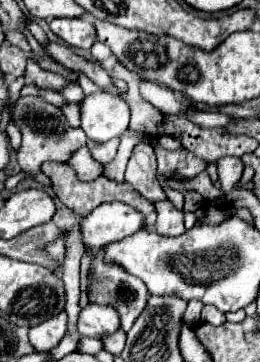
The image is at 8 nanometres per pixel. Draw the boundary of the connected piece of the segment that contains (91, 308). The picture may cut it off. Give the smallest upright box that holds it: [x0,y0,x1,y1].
[78,304,120,338]

